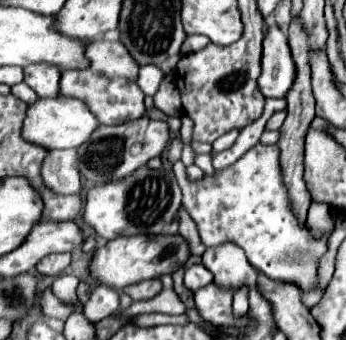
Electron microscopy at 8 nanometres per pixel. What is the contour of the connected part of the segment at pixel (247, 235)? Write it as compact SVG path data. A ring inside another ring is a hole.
M256 144L252 146L240 160L236 160L230 168L226 170L215 171L213 175L205 175L198 182L190 182L184 174L184 164L176 162L174 164L174 174L176 180L182 188L182 204L186 212L194 218L198 232L202 236L204 246L218 246L222 242L236 242L246 256L250 258L250 264L264 272L266 276L282 282L298 282L302 290L308 290L316 282L316 266L318 266L318 254L326 250L326 238L312 238L306 226L298 226L292 210L290 210L290 200L286 186L282 182L282 174L278 170L278 148L270 144Z

